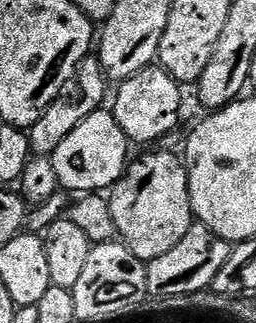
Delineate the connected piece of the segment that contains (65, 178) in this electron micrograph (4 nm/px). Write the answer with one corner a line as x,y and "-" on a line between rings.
102,109
79,121
79,125
75,125
71,133
67,133
63,145
55,149
51,158
61,187
66,192
105,193
125,174
126,166
131,159
129,150
130,141
123,129
119,129
119,121
115,121
112,110

